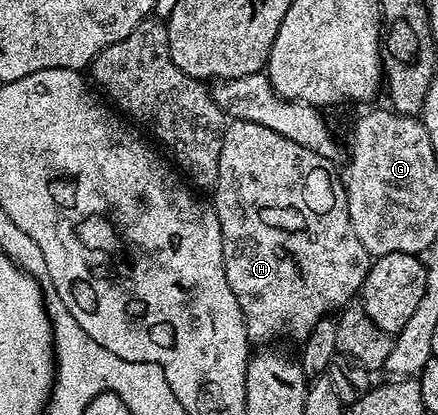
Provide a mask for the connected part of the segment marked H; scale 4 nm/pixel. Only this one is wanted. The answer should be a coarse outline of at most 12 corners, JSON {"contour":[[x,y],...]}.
{"contour":[[234,120],[212,205],[251,343],[305,342],[372,256],[331,159]]}

